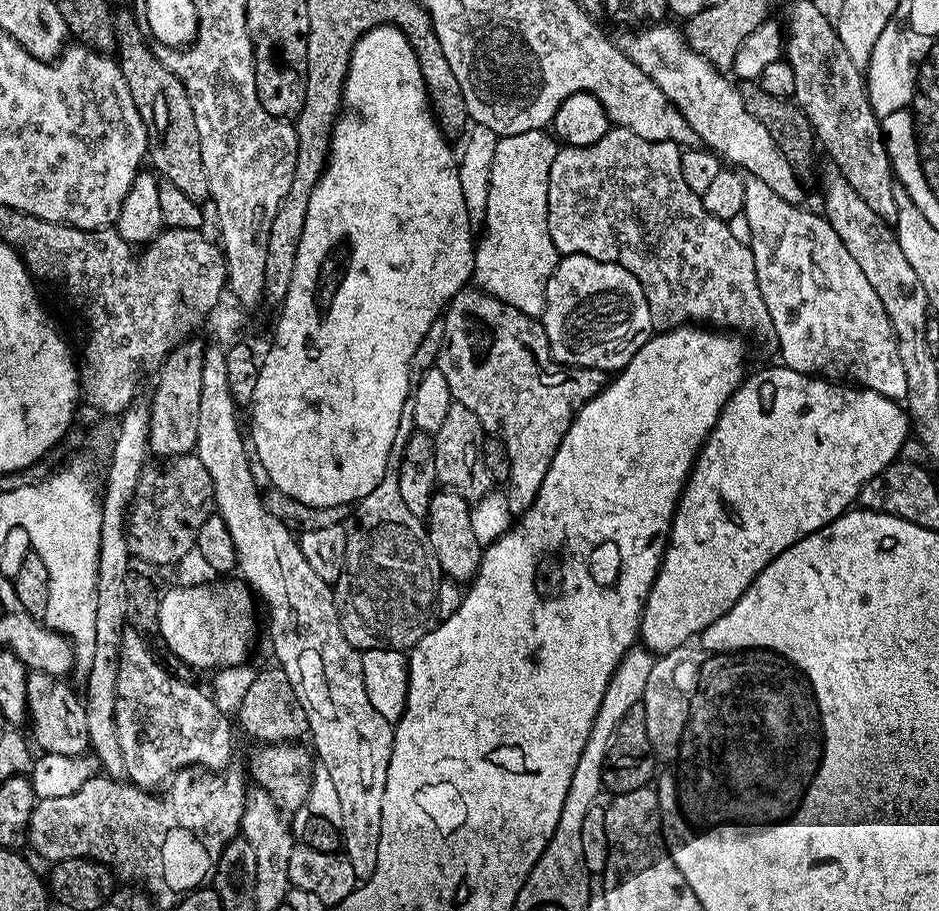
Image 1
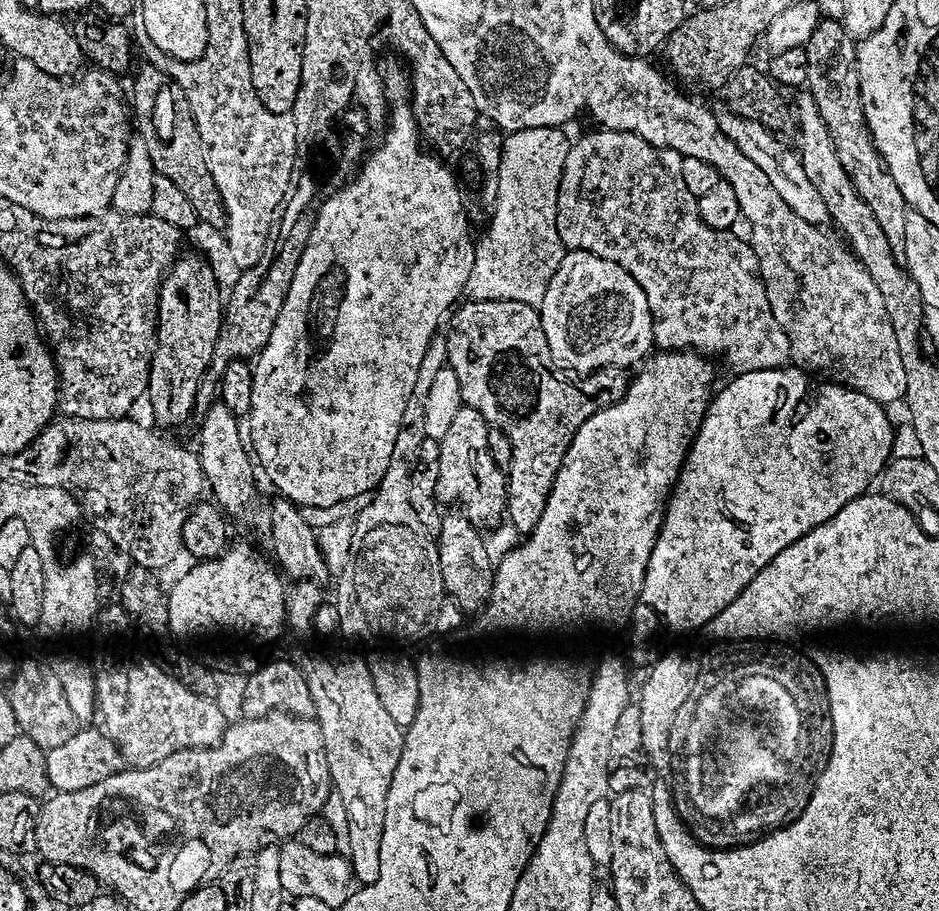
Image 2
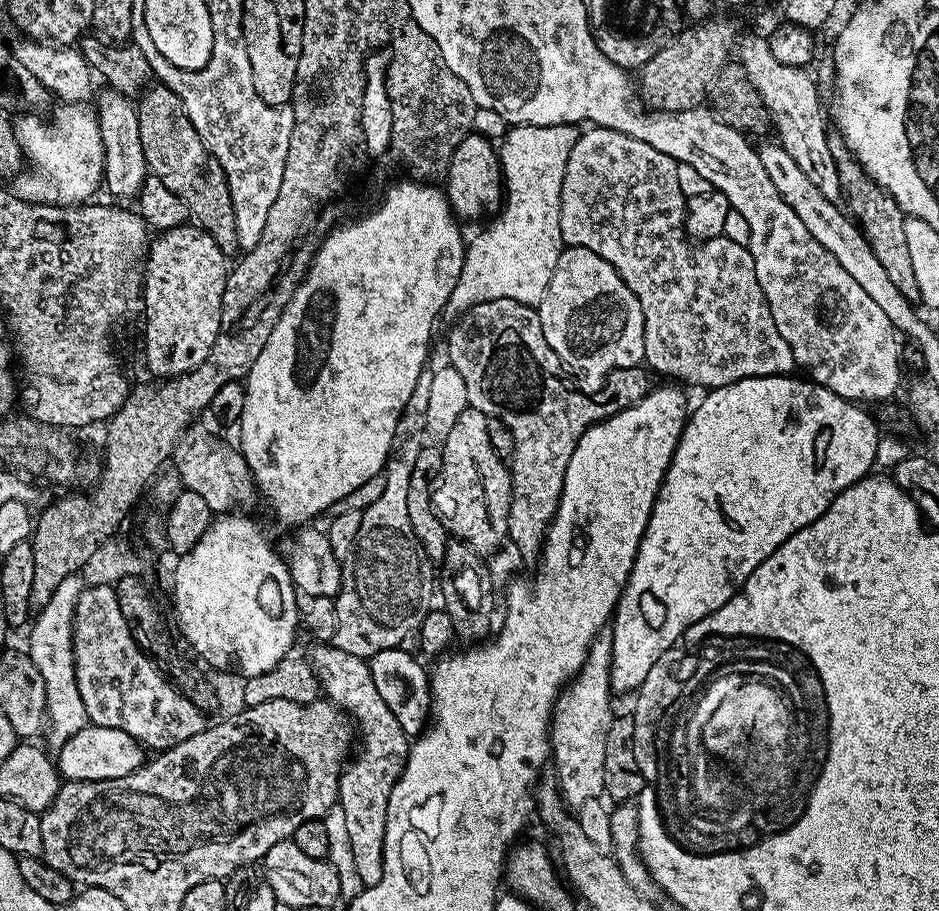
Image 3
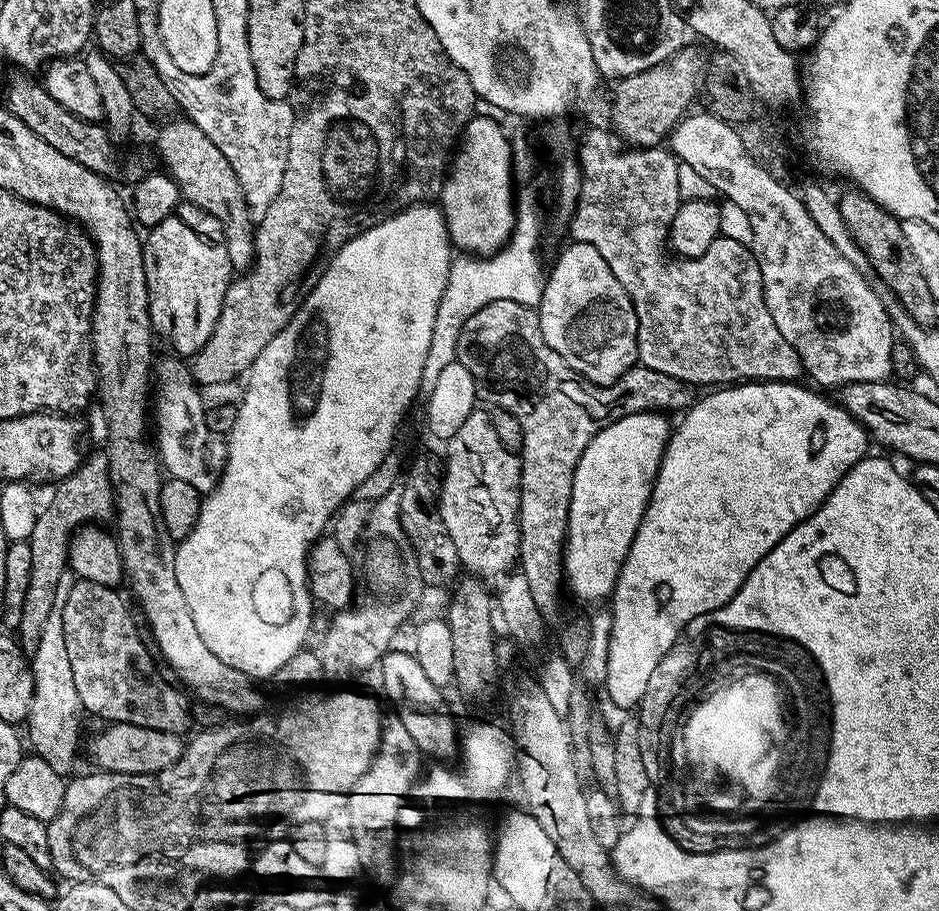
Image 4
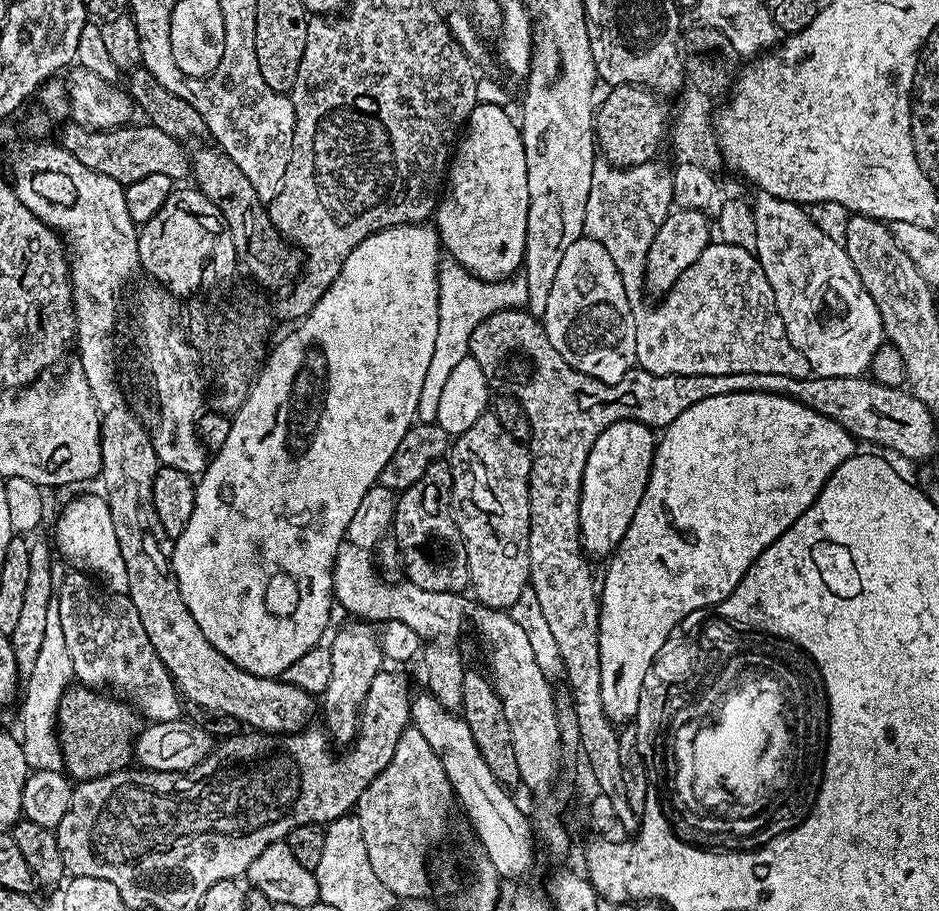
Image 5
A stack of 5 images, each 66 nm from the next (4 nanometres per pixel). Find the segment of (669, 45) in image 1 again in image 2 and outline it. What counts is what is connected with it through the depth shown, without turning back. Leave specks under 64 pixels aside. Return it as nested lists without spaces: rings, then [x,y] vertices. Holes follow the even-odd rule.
[[[724,114],[718,121],[720,129],[730,138],[730,142],[734,142],[734,146],[738,146],[738,150],[746,154],[746,158],[750,158],[750,162],[754,162],[754,166],[758,166],[758,170],[766,174],[766,178],[770,178],[770,186],[778,190],[778,198],[782,198],[782,202],[786,202],[786,206],[790,206],[790,210],[794,210],[798,218],[806,218],[806,222],[817,226],[829,223],[826,205],[822,202],[818,190],[814,190],[810,178],[806,178],[806,170],[802,170],[799,156],[789,145],[787,148],[780,141],[783,139],[777,133],[766,130],[761,124],[750,122],[741,116]]]

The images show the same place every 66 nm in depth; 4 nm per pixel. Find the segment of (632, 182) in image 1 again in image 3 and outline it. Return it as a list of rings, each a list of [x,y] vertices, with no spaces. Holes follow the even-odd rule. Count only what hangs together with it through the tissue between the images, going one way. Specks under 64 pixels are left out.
[[[723,235],[716,236],[716,260],[704,260],[704,252],[708,248],[699,242],[691,249],[680,245],[674,250],[676,276],[628,277],[644,315],[643,363],[653,373],[673,376],[684,386],[697,384],[700,390],[721,388],[742,378],[789,375],[796,359],[774,326],[747,247]]]

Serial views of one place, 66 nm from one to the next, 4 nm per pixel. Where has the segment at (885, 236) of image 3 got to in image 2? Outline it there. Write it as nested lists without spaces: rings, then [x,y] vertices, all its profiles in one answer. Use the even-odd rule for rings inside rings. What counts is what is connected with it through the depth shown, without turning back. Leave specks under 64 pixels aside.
[[[824,18],[810,34],[803,50],[806,54],[806,92],[816,103],[818,114],[822,114],[826,130],[830,130],[834,154],[838,154],[842,170],[850,174],[850,182],[854,184],[858,198],[866,202],[870,214],[874,214],[878,226],[882,226],[882,234],[888,239],[893,253],[903,253],[906,216],[910,209],[902,198],[902,190],[898,190],[894,178],[888,173],[888,167],[877,154],[872,137],[868,135],[864,104],[860,99],[860,76],[856,73],[854,40],[839,19]]]

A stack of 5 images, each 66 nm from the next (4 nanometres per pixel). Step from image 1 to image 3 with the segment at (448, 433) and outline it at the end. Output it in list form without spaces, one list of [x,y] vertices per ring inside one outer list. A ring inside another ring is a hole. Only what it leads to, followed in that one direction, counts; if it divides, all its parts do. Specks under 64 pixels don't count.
[[[467,407],[458,415],[458,420],[442,439],[442,466],[434,484],[432,506],[436,515],[444,522],[444,527],[455,539],[462,540],[476,552],[492,554],[508,540],[508,519],[510,518],[510,498],[512,497],[512,474],[505,457],[496,453],[490,442],[489,417],[478,410]]]

